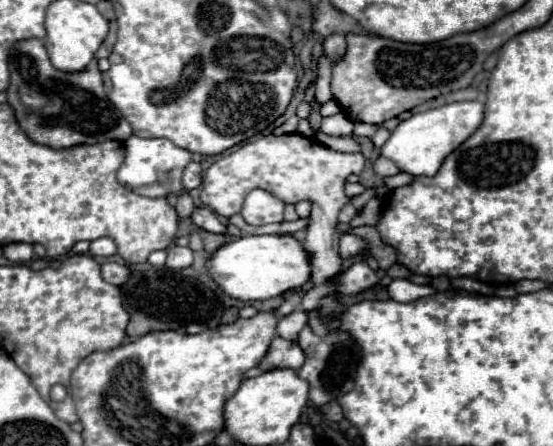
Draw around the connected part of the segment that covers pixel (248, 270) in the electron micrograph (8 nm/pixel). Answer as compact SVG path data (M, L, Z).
M246 235L232 239L206 259L206 269L212 281L226 295L238 301L256 301L282 295L288 289L302 287L312 275L308 253L292 235Z

